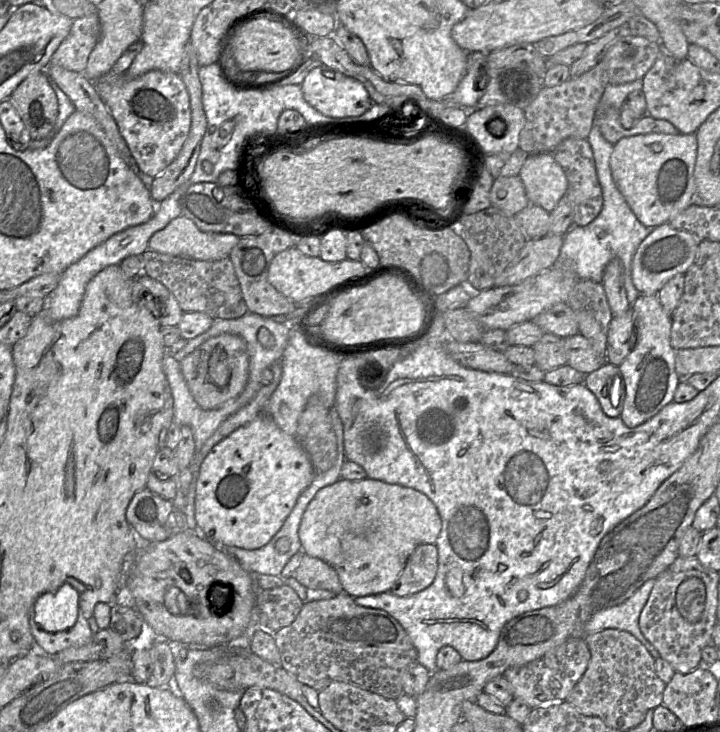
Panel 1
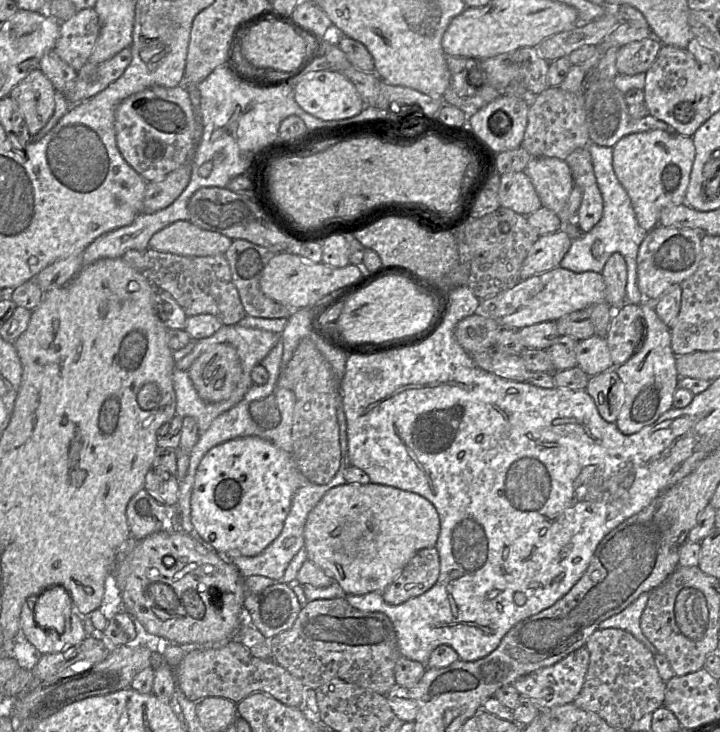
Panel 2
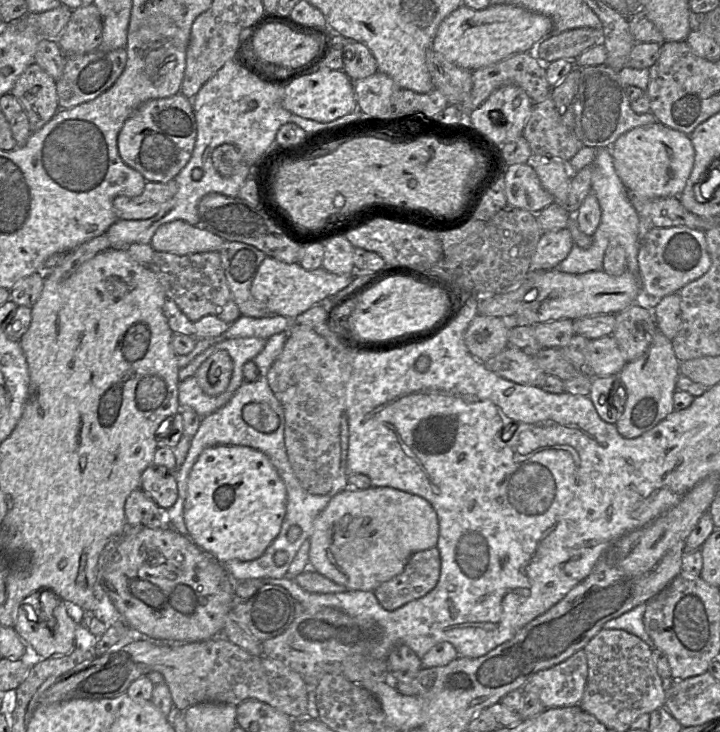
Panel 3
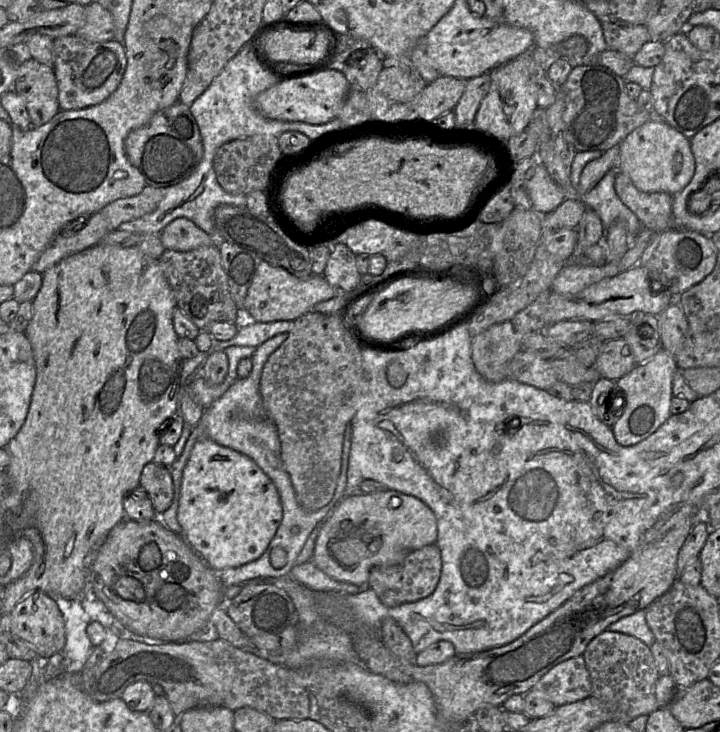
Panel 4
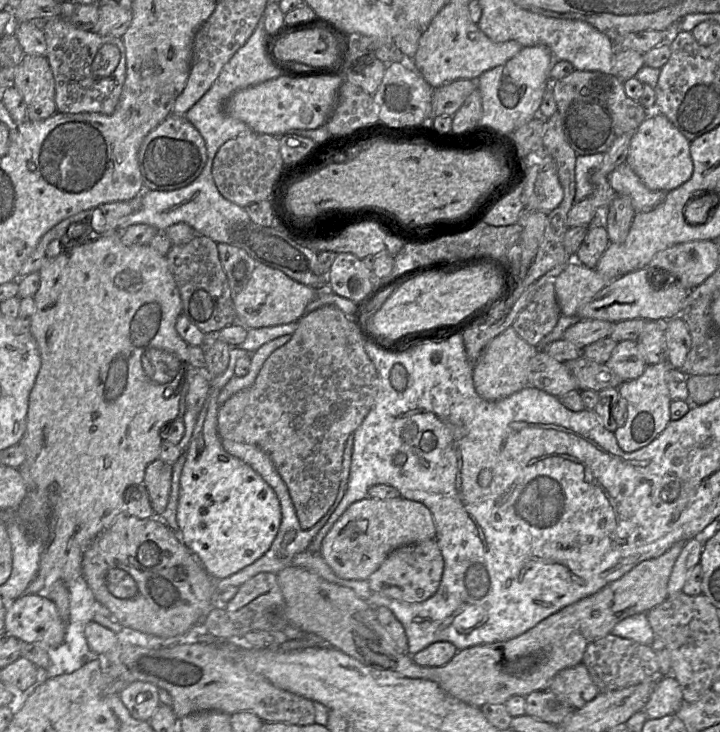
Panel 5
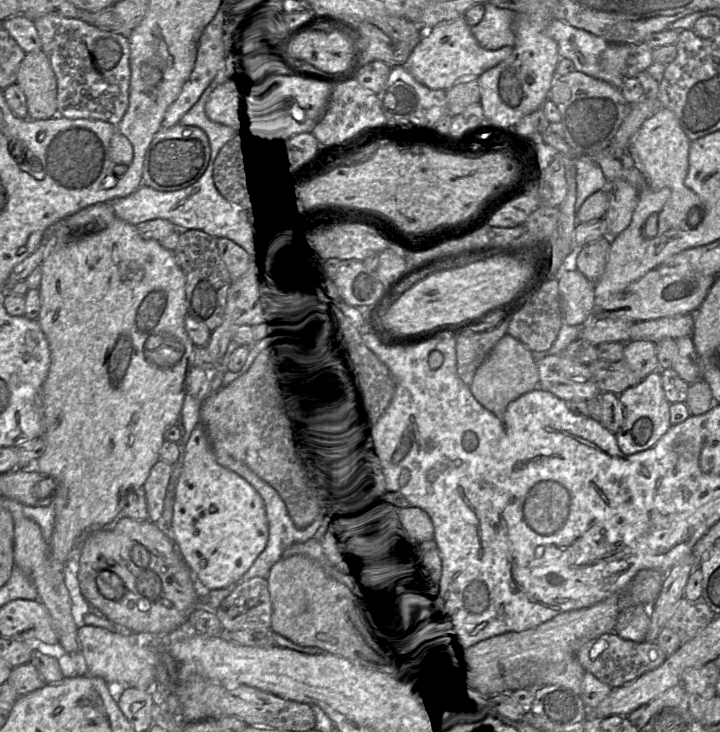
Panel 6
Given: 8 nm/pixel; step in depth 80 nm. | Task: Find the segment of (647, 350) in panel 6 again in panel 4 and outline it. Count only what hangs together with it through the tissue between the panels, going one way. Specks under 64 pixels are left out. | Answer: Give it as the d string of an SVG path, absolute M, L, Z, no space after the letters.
M620 338L602 343L593 367L601 377L616 381L635 366L636 363L628 344Z

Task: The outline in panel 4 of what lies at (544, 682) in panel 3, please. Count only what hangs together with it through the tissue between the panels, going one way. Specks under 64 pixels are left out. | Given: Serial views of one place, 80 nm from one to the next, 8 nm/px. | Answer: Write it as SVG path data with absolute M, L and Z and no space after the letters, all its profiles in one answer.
M581 655L557 664L532 689L556 707L591 696L592 684L584 658Z

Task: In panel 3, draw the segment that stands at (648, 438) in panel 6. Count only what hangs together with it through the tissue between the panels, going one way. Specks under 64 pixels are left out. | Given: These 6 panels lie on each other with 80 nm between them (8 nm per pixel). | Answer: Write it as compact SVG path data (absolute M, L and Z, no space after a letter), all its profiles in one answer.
M659 330L656 332L651 346L645 355L628 362L618 374L623 387L624 399L622 413L616 422L620 435L624 438L637 438L654 428L673 410L673 395L676 382L680 376L679 360L675 356L672 341Z

